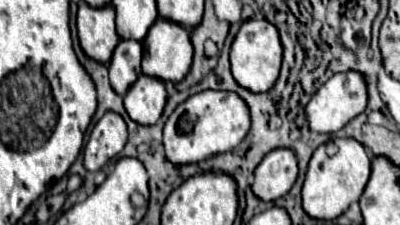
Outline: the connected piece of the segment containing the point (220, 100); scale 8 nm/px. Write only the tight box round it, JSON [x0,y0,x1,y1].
[164,90,250,164]

